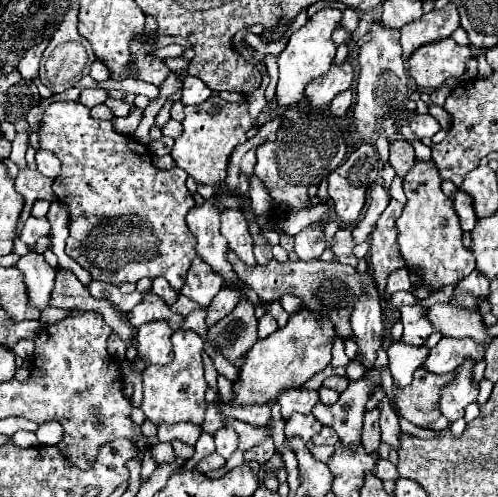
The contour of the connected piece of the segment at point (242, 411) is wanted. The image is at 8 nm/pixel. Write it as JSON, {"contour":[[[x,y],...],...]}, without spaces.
{"contour":[[[221,405],[223,415],[247,421],[251,425],[269,425],[271,421],[271,407],[269,405],[247,405],[247,407],[231,407]]]}

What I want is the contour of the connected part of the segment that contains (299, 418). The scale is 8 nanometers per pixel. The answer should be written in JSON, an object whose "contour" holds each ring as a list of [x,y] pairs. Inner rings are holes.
{"contour":[[[295,413],[291,415],[291,421],[285,423],[285,437],[291,439],[291,437],[301,437],[303,443],[311,441],[313,435],[317,435],[321,431],[321,423],[311,415],[303,415],[303,413]]]}

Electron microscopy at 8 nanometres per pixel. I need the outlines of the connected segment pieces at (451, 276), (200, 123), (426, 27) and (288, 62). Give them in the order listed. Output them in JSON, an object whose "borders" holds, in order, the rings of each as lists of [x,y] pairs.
{"borders":[[[[417,161],[403,181],[407,203],[397,219],[397,243],[409,271],[419,275],[419,285],[427,285],[431,293],[445,285],[455,285],[475,269],[475,257],[461,243],[459,217],[453,211],[453,201],[441,193],[441,177],[431,163]]],[[[211,95],[207,101],[199,103],[199,105],[191,105],[185,107],[185,119],[183,119],[183,133],[175,139],[175,145],[171,149],[171,157],[175,159],[175,165],[181,167],[189,177],[193,177],[197,183],[203,185],[217,185],[225,179],[225,167],[227,167],[227,159],[231,155],[231,151],[239,145],[245,143],[247,137],[245,133],[253,127],[253,121],[247,113],[247,103],[237,105],[237,103],[229,103],[217,95]]],[[[447,3],[441,11],[431,11],[421,19],[409,23],[401,29],[401,45],[403,45],[403,59],[409,61],[415,49],[425,43],[445,39],[459,27],[459,13],[453,3]]],[[[321,9],[317,11],[307,25],[303,25],[299,31],[295,31],[289,37],[287,47],[283,49],[283,53],[279,55],[277,63],[279,63],[279,83],[277,83],[277,91],[275,91],[275,103],[279,107],[293,107],[303,99],[305,87],[307,83],[311,83],[311,79],[325,75],[333,63],[335,57],[335,43],[331,41],[331,33],[337,27],[337,23],[341,21],[341,11],[339,9]]]]}

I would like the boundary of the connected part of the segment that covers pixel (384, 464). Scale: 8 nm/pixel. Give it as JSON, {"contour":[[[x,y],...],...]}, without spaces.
{"contour":[[[379,459],[375,471],[373,471],[381,481],[397,481],[399,479],[399,473],[395,469],[395,465],[391,461],[385,461],[385,459]]]}

